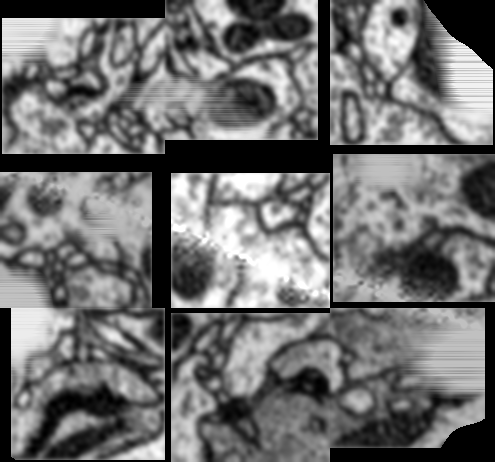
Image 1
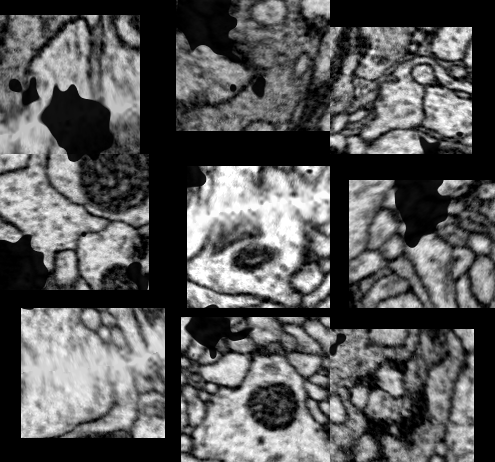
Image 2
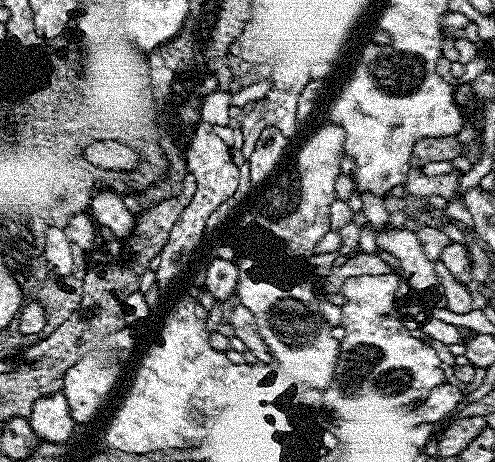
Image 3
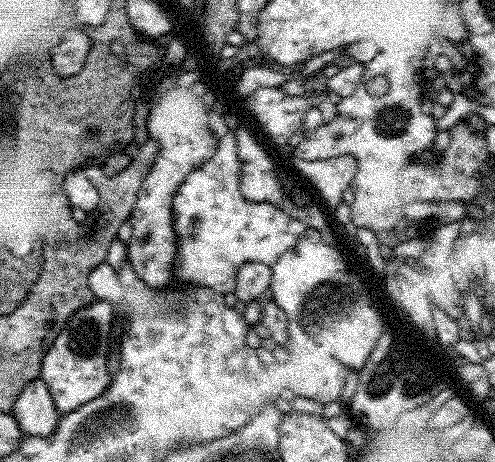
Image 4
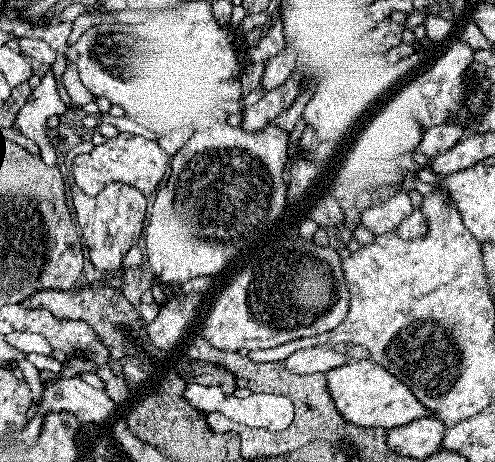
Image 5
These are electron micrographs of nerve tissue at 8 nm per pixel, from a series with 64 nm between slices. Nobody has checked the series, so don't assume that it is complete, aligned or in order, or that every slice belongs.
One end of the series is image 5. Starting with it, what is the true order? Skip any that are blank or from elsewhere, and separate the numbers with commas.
5, 2, 3, 4, 1

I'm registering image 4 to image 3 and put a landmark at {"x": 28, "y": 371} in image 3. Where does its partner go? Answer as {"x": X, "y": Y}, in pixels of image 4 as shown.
{"x": 4, "y": 366}

